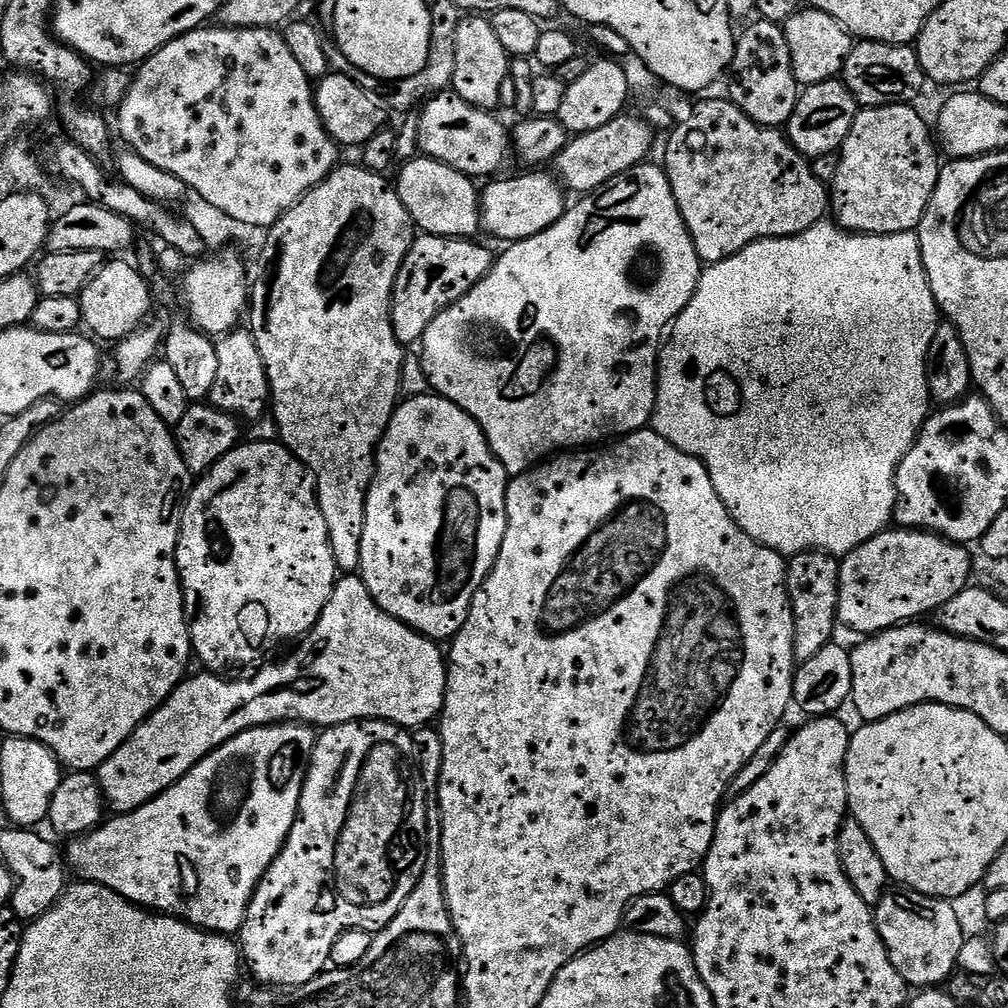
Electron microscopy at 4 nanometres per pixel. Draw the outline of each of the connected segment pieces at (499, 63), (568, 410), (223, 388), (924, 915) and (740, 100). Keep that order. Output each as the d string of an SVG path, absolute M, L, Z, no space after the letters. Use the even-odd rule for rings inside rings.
M468 14L458 26L458 47L451 91L458 94L470 106L485 110L501 107L502 82L510 79L510 57L502 46L498 34L494 34L491 19L484 14Z
M652 163L634 166L618 174L603 188L581 195L577 199L580 201L573 208L571 205L564 216L542 234L509 243L505 247L508 249L501 256L499 253L495 257L492 269L465 296L458 298L458 302L442 310L442 314L438 314L426 330L422 341L422 359L429 389L435 395L454 402L480 423L493 454L500 459L500 465L509 477L520 476L557 450L584 450L613 438L623 438L651 425L652 411L656 405L656 370L660 363L662 341L671 329L672 321L678 318L678 314L682 314L690 298L694 298L702 271L701 258L694 250L694 242L678 210L674 190L670 190L668 175L659 163Z
M233 330L216 340L218 350L218 378L214 381L214 390L210 403L223 412L231 412L245 421L256 420L270 404L270 385L268 371L262 362L262 354L258 350L258 342L251 331ZM245 416L245 417L244 417Z
M889 890L874 905L876 929L888 951L890 962L905 984L916 990L936 990L947 985L957 971L958 954L966 931L960 925L957 905L926 894Z
M763 18L753 19L752 22L753 24L744 33L741 31L736 37L736 53L730 69L732 81L728 84L726 96L738 106L738 110L742 110L742 114L746 114L762 127L783 129L794 114L794 106L802 91L801 85L796 82L794 66L790 58L790 42L786 42L786 34L782 24L775 24Z

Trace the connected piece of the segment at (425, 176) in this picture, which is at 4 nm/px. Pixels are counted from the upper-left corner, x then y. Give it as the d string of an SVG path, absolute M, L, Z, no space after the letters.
M423 154L416 155L413 160L403 161L399 165L399 172L400 177L394 180L396 193L398 198L402 198L402 206L406 206L413 224L421 233L445 236L451 240L476 238L481 235L481 193L478 188L476 192L477 181L473 177Z

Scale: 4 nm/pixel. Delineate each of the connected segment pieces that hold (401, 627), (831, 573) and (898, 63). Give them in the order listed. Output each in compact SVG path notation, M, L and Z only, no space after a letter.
M344 574L337 579L336 589L326 602L315 628L299 644L300 652L294 653L285 664L272 664L262 669L253 680L223 680L220 674L181 680L167 700L136 727L131 738L100 765L98 779L107 807L116 808L112 810L120 814L142 807L177 784L215 748L221 748L230 738L251 728L291 722L323 730L333 728L335 724L387 720L389 724L396 724L405 730L415 730L431 725L444 710L448 665L441 645L386 614L386 610L374 602L359 575Z
M823 550L799 552L787 561L788 566L788 600L792 604L794 618L794 654L797 661L803 662L814 658L822 646L833 643L832 636L838 629L838 586L840 585L840 560L835 555Z
M877 40L853 43L844 63L842 79L860 108L912 104L926 85L926 77L916 57L915 47L883 44Z

